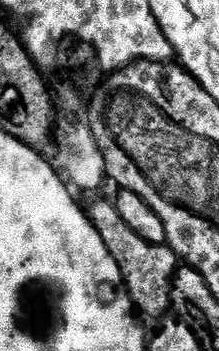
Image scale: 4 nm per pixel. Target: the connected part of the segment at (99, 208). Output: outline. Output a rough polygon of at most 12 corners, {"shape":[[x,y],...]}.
{"shape":[[115,201],[86,213],[133,307],[163,319],[176,253],[142,240]]}

